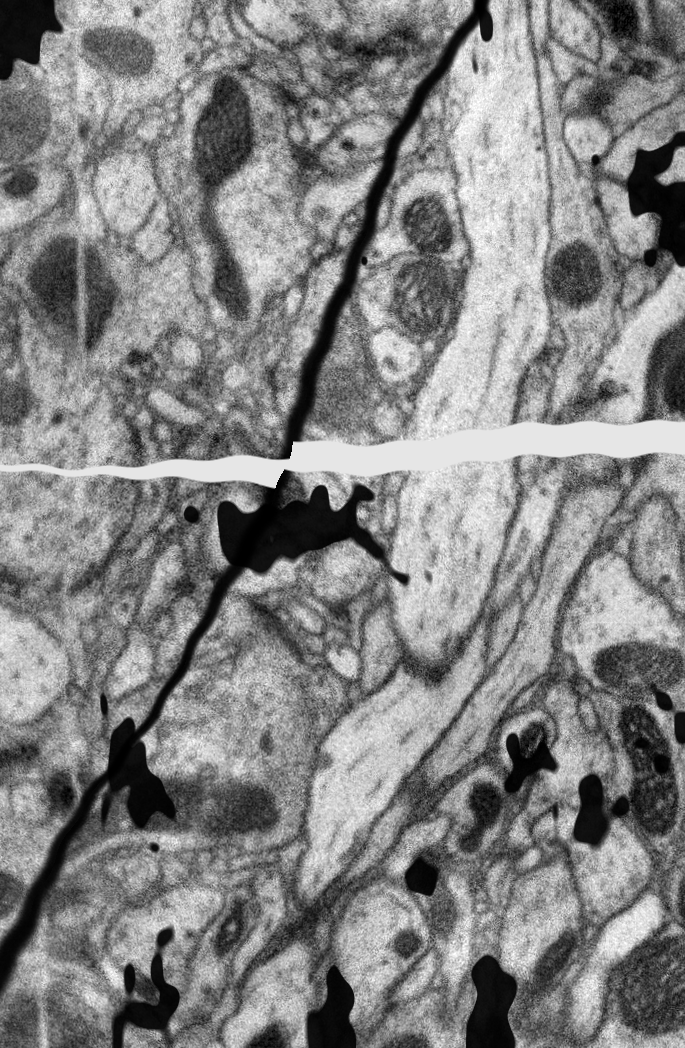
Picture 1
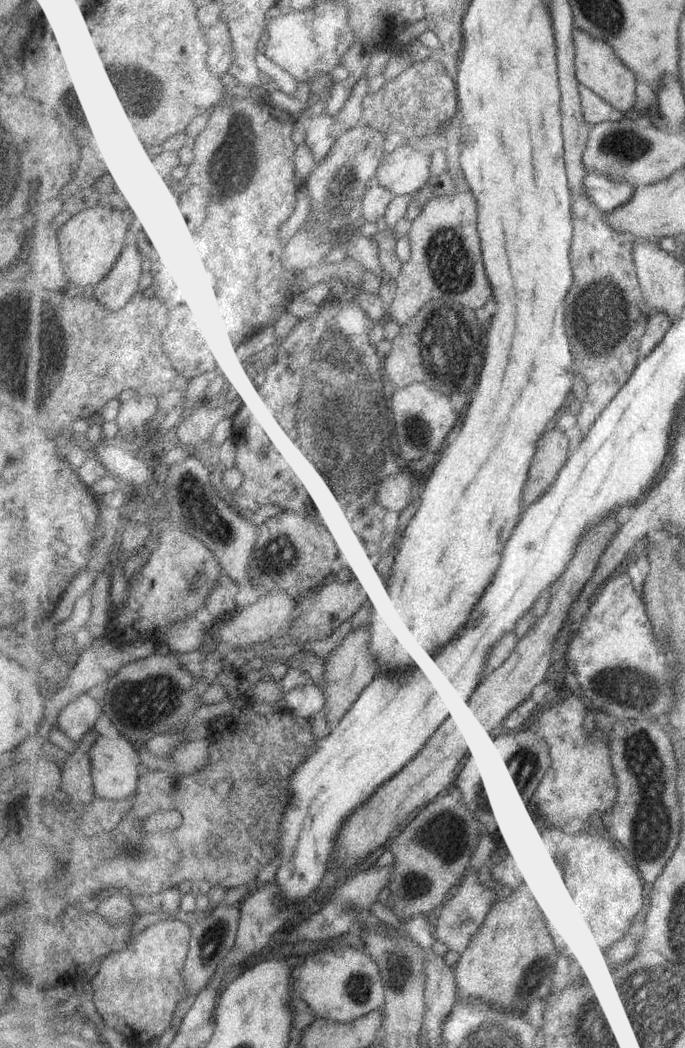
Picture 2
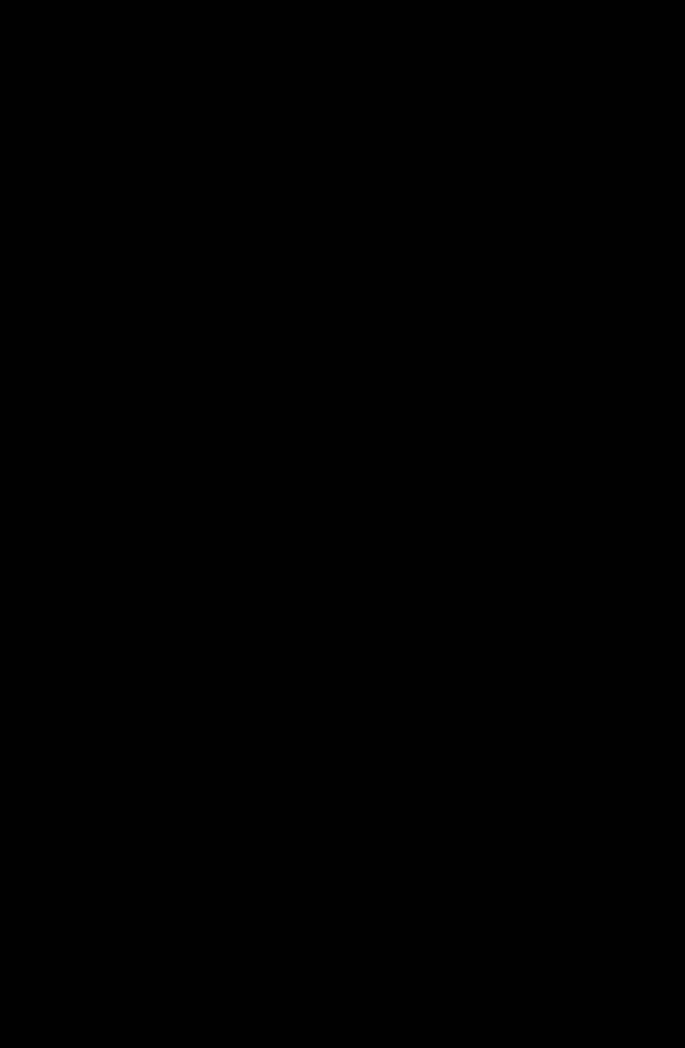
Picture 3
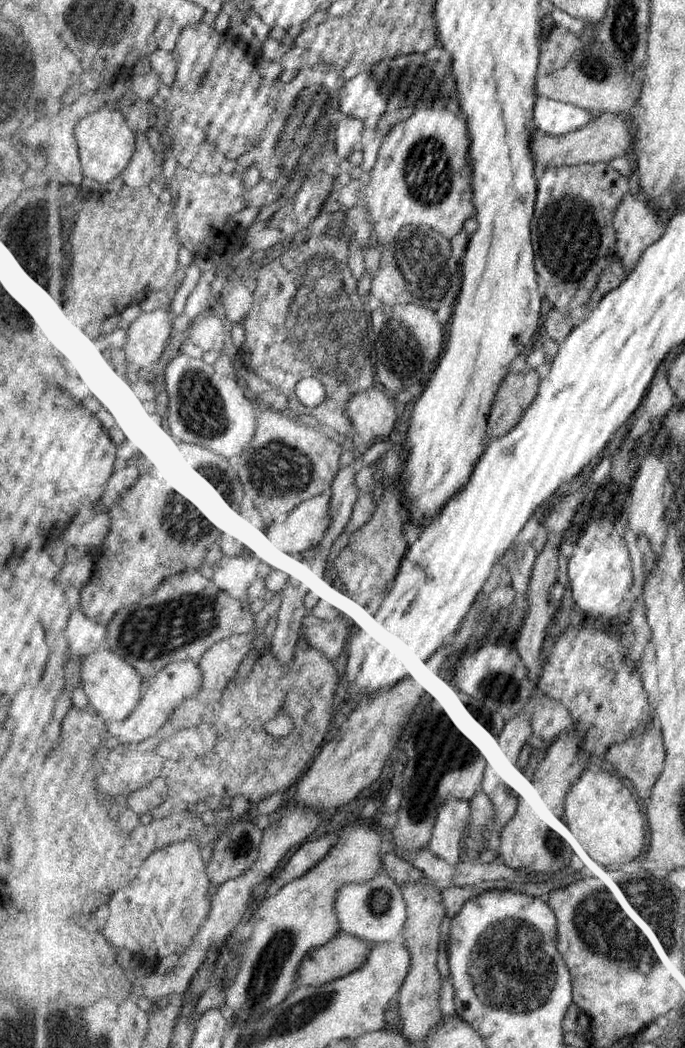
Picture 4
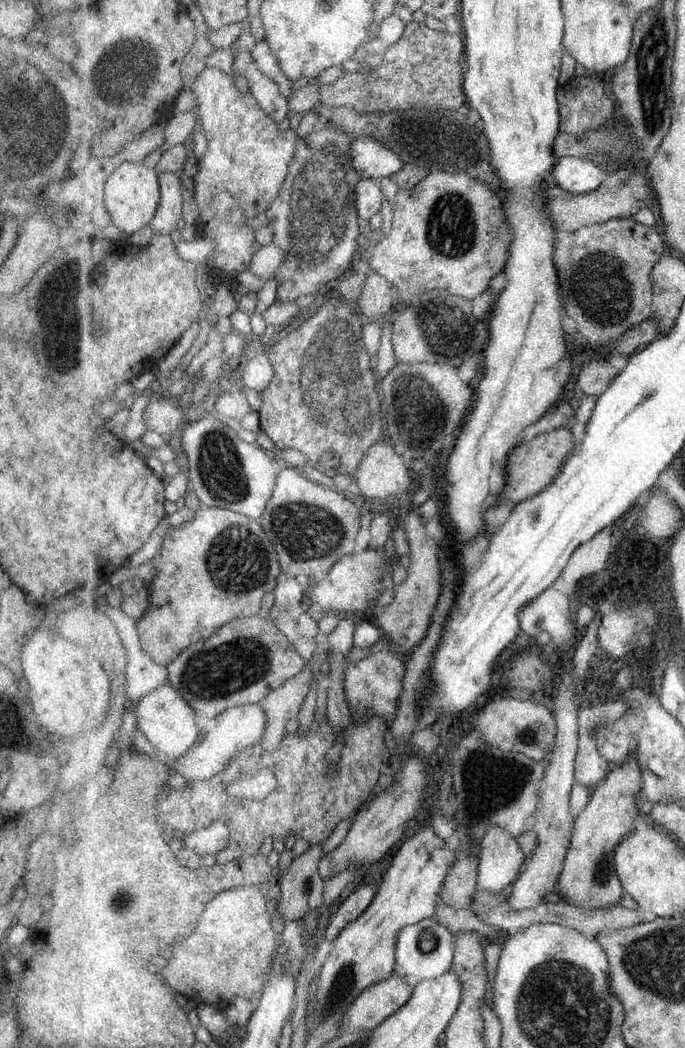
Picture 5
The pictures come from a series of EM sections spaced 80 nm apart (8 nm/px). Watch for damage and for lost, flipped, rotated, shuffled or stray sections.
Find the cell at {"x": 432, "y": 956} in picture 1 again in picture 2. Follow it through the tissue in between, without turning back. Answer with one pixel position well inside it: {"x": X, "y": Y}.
{"x": 324, "y": 1041}

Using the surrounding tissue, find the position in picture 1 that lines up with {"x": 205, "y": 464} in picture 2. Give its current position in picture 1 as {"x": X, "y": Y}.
{"x": 250, "y": 409}

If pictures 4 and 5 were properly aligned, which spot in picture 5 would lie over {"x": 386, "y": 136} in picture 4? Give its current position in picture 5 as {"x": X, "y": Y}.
{"x": 408, "y": 195}

